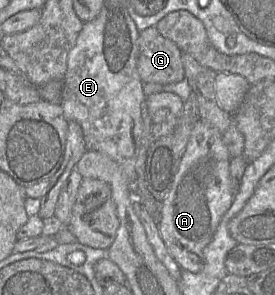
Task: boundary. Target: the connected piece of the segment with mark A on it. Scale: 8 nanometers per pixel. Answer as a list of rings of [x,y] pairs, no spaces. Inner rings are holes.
[[[199,119],[192,128],[171,189],[159,209],[160,235],[182,270],[198,273],[204,268],[204,249],[232,205],[230,160],[223,134]]]

